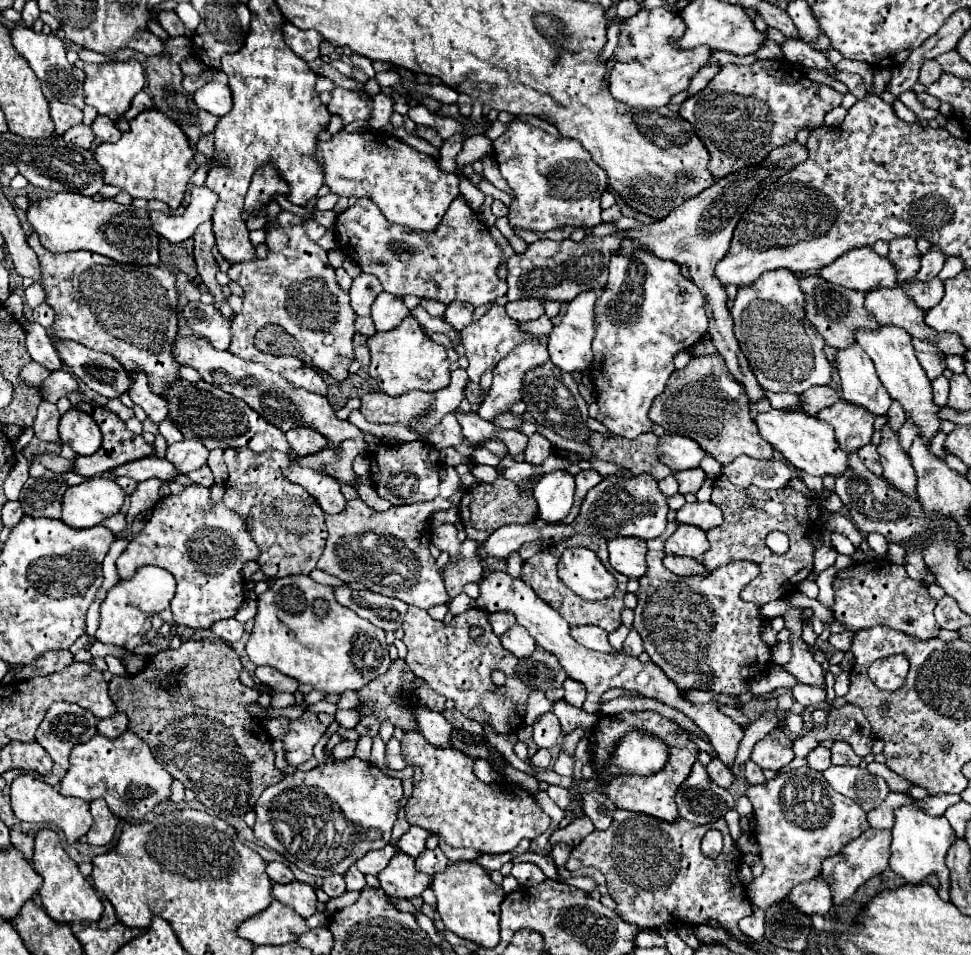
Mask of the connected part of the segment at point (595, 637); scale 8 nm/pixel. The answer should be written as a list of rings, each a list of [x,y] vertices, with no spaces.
[[[584,626],[584,628],[572,628],[572,636],[576,638],[578,644],[586,646],[588,650],[596,650],[596,652],[604,652],[604,654],[616,654],[618,650],[614,650],[608,642],[608,632],[604,632],[598,626]]]

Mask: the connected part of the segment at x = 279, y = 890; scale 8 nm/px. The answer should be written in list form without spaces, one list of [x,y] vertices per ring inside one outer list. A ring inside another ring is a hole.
[[[288,882],[288,884],[274,884],[272,894],[284,906],[294,908],[302,918],[310,918],[316,912],[316,892],[310,884],[304,882]]]

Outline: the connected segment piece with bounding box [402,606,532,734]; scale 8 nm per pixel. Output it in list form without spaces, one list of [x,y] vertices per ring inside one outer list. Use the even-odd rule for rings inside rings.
[[[410,606],[404,618],[404,644],[408,646],[406,664],[410,670],[428,682],[438,694],[456,702],[456,710],[466,718],[476,722],[488,722],[500,734],[514,734],[520,730],[520,720],[524,724],[526,700],[532,692],[516,676],[518,658],[502,648],[498,636],[492,632],[488,622],[488,612],[480,608],[470,608],[452,618],[450,624],[444,620],[434,620],[426,610],[418,606]],[[472,626],[482,628],[480,638],[472,638]],[[502,670],[506,674],[506,684],[496,686],[492,682],[492,672]]]

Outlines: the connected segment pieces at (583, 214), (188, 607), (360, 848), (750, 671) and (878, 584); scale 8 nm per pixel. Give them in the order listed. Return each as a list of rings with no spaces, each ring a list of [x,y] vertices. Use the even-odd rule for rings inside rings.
[[[512,122],[510,128],[494,140],[494,156],[500,166],[500,174],[508,182],[512,190],[512,204],[510,204],[510,226],[512,230],[528,230],[544,234],[548,230],[560,226],[598,226],[602,224],[602,208],[600,196],[606,190],[606,172],[592,162],[592,156],[582,148],[578,140],[558,140],[548,132],[534,128],[526,122]]]
[[[186,486],[178,496],[166,496],[152,508],[150,520],[128,542],[116,560],[122,580],[130,580],[138,568],[154,564],[176,576],[178,588],[172,600],[174,622],[206,630],[218,620],[232,618],[242,600],[242,564],[258,558],[258,546],[246,532],[244,520],[224,504],[210,506],[210,490],[204,486]]]
[[[356,756],[346,760],[332,760],[326,764],[318,764],[314,770],[308,772],[296,770],[294,774],[288,774],[284,782],[268,786],[254,806],[254,834],[258,840],[268,844],[272,850],[282,854],[290,864],[298,866],[306,874],[322,878],[332,874],[344,874],[368,850],[378,850],[388,844],[392,826],[398,818],[396,814],[400,800],[402,780],[386,776],[380,768]]]
[[[648,552],[648,574],[640,578],[638,606],[634,608],[636,618],[632,628],[642,636],[644,650],[650,654],[652,662],[660,666],[680,690],[698,688],[702,676],[708,676],[706,684],[702,686],[708,692],[734,696],[750,692],[750,680],[768,668],[770,646],[762,640],[762,628],[766,626],[766,620],[760,614],[760,606],[740,600],[740,592],[750,580],[760,574],[760,566],[752,560],[734,560],[732,564],[720,566],[708,572],[706,576],[678,576],[662,566],[662,558],[664,552]],[[662,604],[670,604],[668,612],[662,610]]]
[[[888,560],[854,564],[846,570],[840,570],[832,586],[836,592],[832,612],[840,622],[846,624],[848,630],[856,632],[872,626],[888,626],[910,636],[914,634],[919,640],[937,637],[940,632],[940,626],[934,618],[936,602],[928,596],[922,584],[916,584],[916,580],[908,578],[904,566],[892,564]]]

